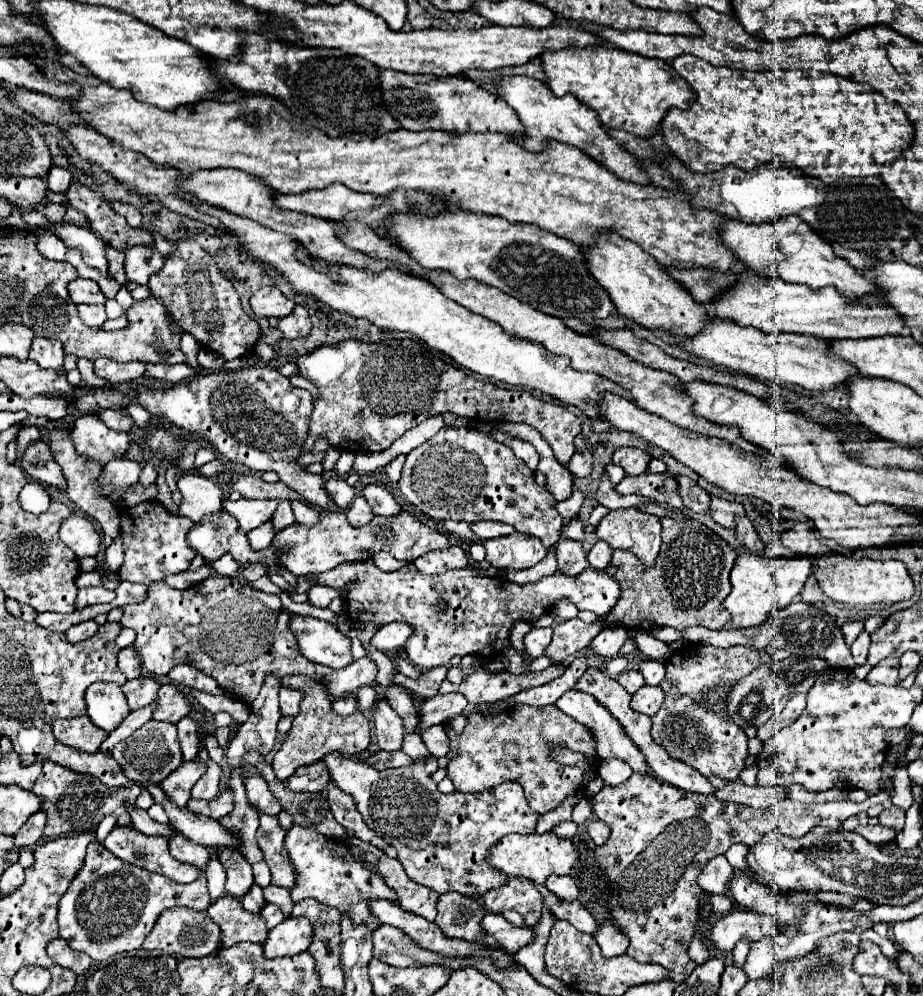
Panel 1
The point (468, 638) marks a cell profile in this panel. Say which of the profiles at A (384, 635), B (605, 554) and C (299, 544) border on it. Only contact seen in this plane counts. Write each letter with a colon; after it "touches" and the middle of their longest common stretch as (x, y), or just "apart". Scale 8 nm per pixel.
A: touches (402, 621)
B: touches (596, 569)
C: touches (342, 563)

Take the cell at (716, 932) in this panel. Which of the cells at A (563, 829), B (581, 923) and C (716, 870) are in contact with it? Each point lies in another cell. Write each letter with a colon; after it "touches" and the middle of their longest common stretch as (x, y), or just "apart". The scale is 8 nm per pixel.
A: apart
B: apart
C: apart

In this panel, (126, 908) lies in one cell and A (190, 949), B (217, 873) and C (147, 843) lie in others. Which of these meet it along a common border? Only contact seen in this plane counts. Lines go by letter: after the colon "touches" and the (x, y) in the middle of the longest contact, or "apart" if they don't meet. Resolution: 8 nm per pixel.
A: touches (163, 912)
B: touches (207, 887)
C: touches (147, 869)

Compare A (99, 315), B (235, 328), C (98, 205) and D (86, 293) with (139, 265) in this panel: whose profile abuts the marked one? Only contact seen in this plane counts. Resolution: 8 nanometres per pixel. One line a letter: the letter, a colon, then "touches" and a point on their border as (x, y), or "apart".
A: apart
B: touches (156, 273)
C: touches (138, 244)
D: apart

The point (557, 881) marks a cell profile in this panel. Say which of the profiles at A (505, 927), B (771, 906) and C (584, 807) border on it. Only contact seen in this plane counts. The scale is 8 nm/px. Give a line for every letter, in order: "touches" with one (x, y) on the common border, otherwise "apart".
A: apart
B: apart
C: apart

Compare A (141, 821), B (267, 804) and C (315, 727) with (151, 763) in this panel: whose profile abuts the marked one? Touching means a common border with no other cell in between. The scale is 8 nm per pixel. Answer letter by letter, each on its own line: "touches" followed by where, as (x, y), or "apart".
A: apart
B: apart
C: apart

